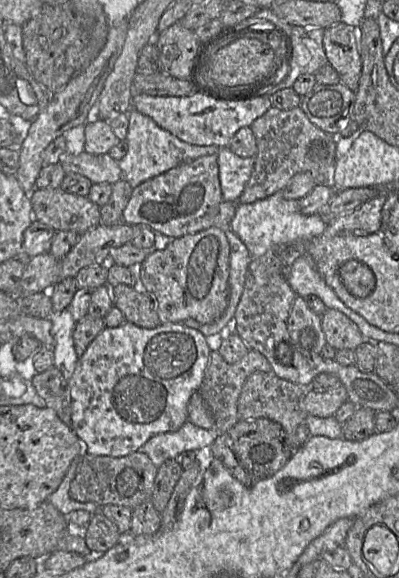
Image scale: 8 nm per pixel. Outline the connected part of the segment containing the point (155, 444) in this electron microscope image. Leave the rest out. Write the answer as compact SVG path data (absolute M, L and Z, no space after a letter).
M187 421L178 430L160 433L152 436L138 451L145 453L156 467L160 467L169 459L177 459L185 451L208 452L208 448L214 442L219 432L214 429L200 428Z

